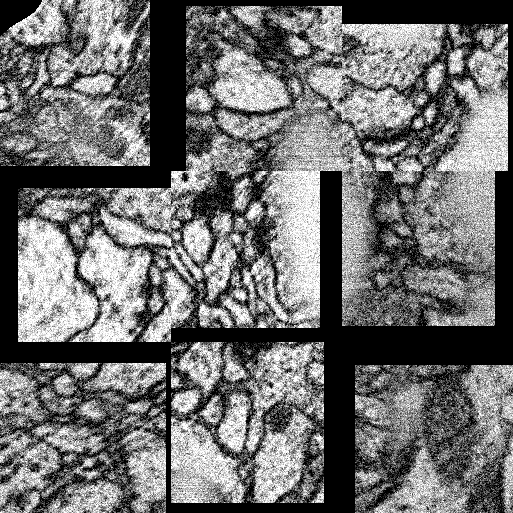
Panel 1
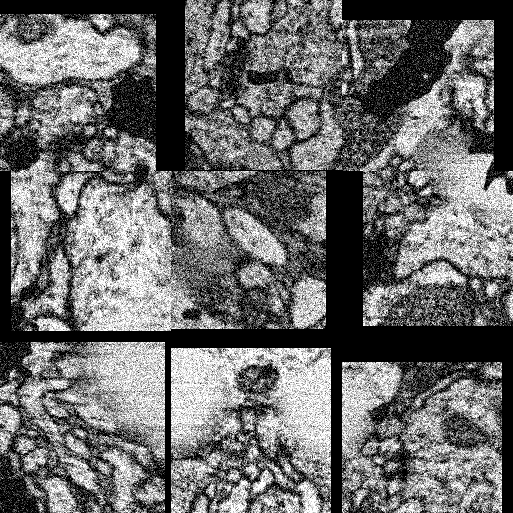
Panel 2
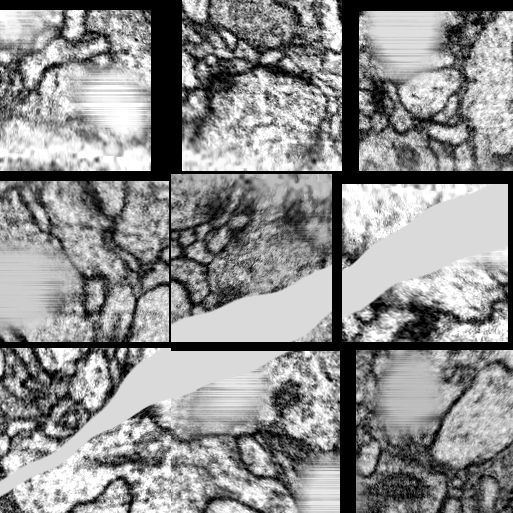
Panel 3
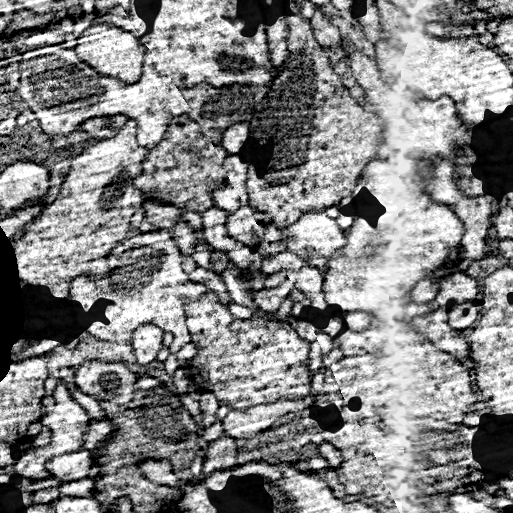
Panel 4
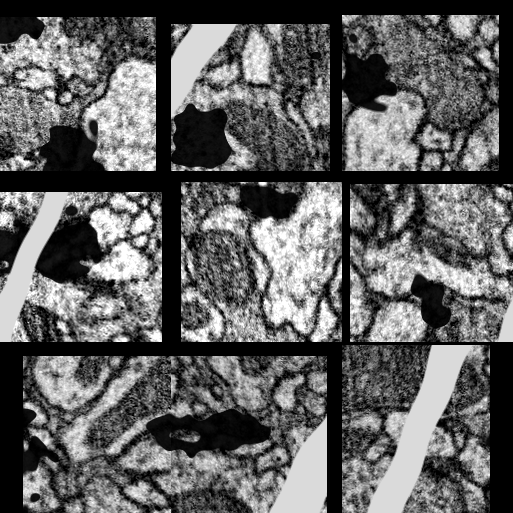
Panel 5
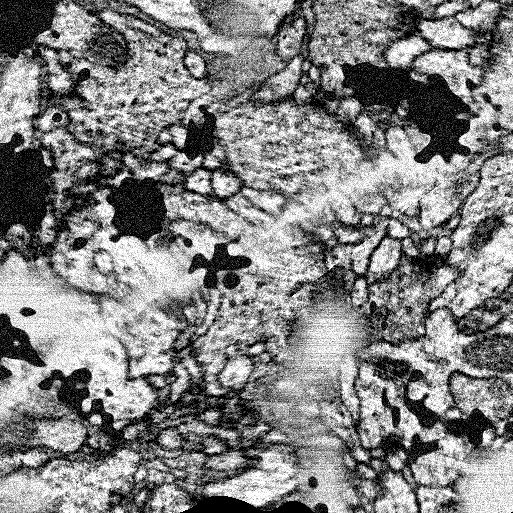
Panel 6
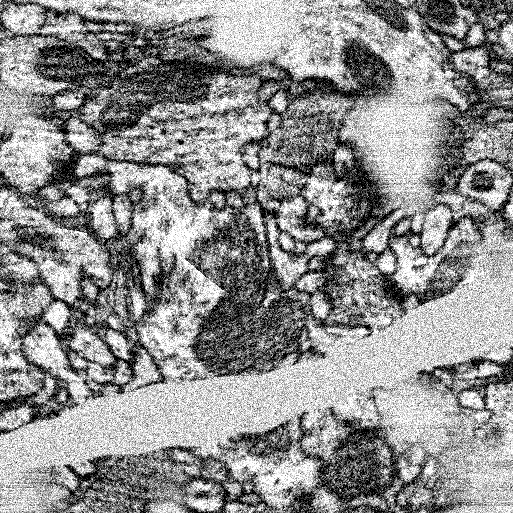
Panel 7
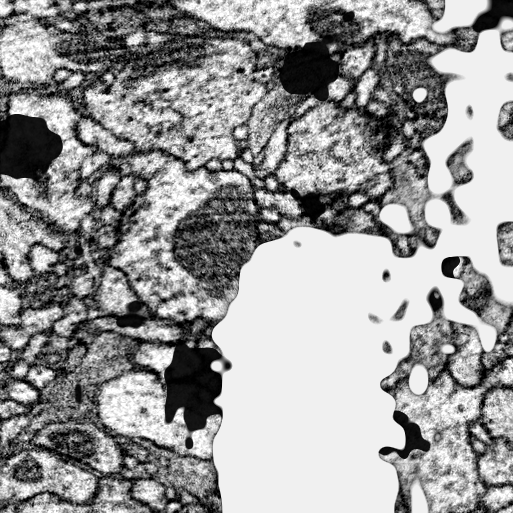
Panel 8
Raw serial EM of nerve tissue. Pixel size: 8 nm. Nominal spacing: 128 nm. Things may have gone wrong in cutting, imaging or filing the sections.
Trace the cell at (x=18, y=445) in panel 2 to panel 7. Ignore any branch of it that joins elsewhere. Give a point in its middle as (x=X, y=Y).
(x=117, y=343)

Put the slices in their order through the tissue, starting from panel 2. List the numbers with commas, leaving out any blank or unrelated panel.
2, 5, 7, 8, 4, 6, 1, 3

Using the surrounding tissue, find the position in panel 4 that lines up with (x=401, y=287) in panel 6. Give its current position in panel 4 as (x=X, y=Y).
(x=195, y=174)

